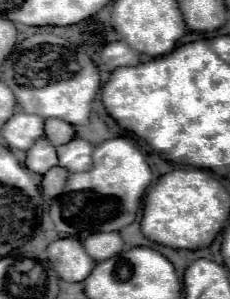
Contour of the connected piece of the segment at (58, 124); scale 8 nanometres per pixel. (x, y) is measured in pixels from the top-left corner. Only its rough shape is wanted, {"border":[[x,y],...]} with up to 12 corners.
{"border":[[47,119],[45,137],[57,147],[75,137],[71,123]]}

